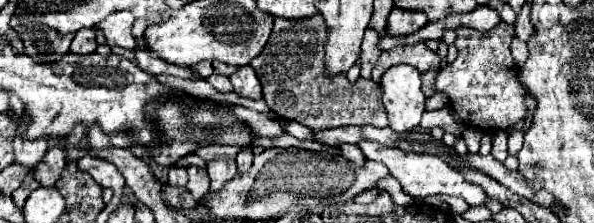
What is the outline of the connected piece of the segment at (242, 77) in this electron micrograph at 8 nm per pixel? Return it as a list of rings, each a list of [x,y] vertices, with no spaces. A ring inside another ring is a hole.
[[[242,66],[236,74],[230,76],[230,82],[232,82],[236,94],[250,98],[250,100],[262,98],[262,84],[250,66]]]

